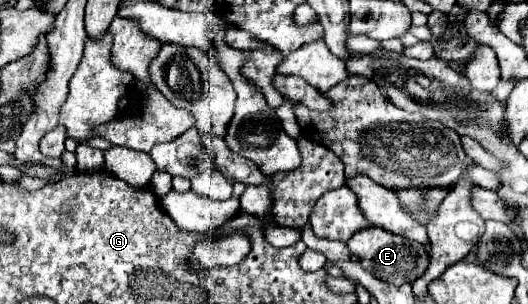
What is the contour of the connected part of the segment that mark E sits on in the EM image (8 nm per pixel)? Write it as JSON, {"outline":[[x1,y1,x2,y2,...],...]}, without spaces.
{"outline":[[363,228,363,230,355,232,355,236,351,236,347,246,349,246,351,254,359,256,359,264,363,268,367,268,375,278,385,280,393,286,403,286,405,282,417,280,429,266,427,250,423,244,403,240,401,236,395,236,383,228]]}

